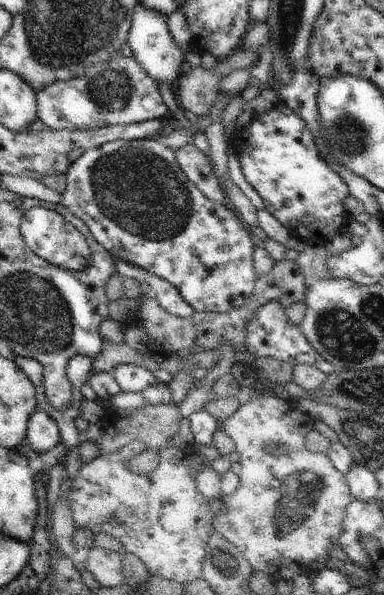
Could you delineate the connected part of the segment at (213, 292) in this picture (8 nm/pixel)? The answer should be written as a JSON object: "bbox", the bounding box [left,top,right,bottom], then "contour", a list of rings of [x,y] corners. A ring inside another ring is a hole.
{"bbox":[60,139,257,313],"contour":[[[137,139],[134,141],[116,140],[110,143],[88,149],[72,163],[66,175],[66,192],[61,195],[60,204],[73,216],[76,216],[88,228],[92,237],[112,255],[126,263],[138,266],[152,275],[170,282],[180,292],[180,295],[194,308],[194,311],[206,313],[228,313],[241,308],[252,297],[257,275],[253,266],[254,245],[251,243],[248,227],[240,220],[240,216],[228,204],[215,202],[206,197],[180,169],[175,158],[175,151],[153,139]]]}

